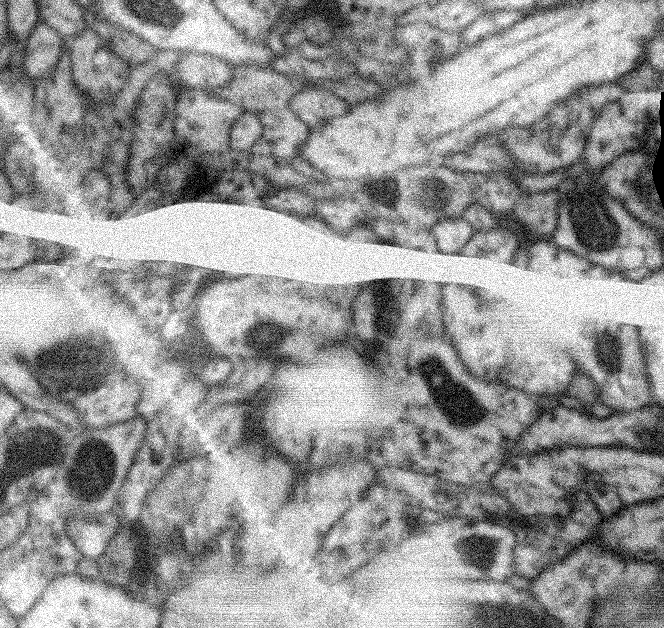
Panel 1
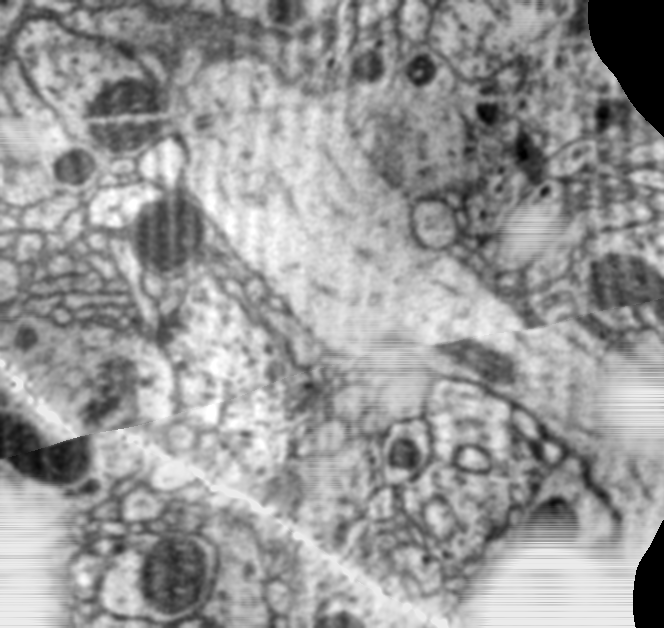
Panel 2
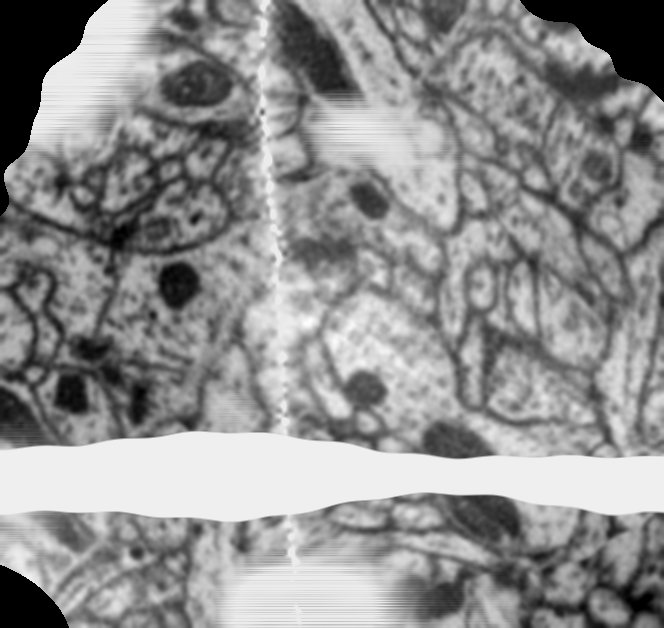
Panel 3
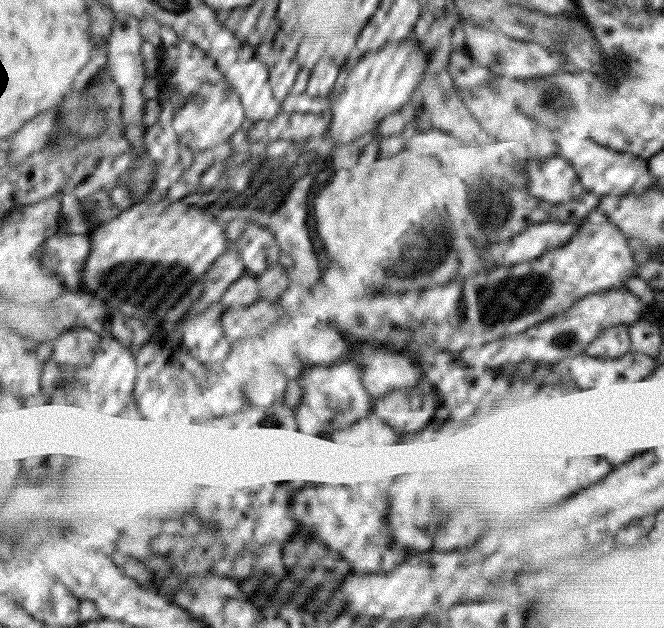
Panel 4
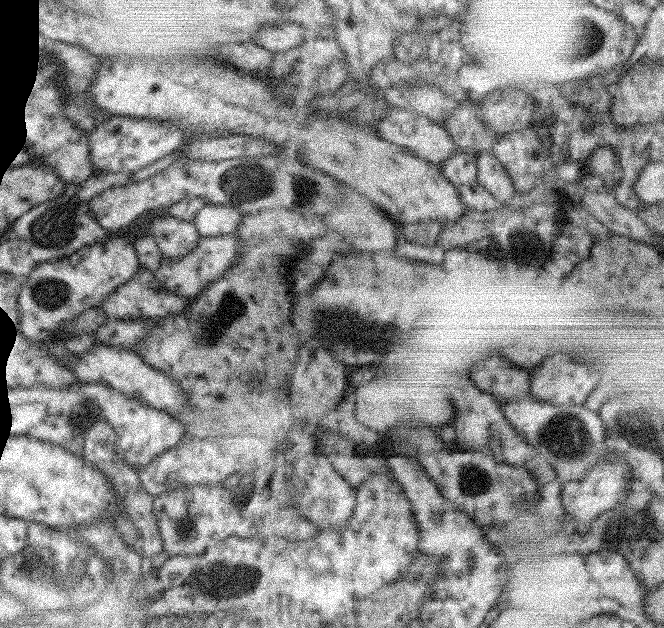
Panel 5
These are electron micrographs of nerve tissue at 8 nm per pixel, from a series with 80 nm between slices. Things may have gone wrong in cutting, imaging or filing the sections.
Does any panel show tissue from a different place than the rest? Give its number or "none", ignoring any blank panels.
2

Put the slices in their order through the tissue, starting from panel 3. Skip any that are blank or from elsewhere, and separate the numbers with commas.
3, 1, 5, 4

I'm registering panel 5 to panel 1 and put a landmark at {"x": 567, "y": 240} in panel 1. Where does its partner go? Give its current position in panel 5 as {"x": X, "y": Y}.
{"x": 92, "y": 234}

